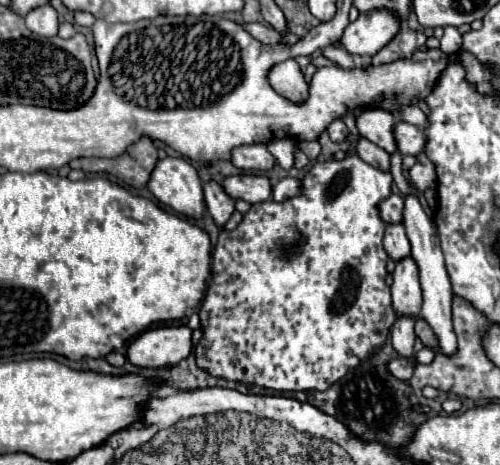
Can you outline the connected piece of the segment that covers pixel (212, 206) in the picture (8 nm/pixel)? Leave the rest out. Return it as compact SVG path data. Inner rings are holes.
M215 181L205 183L203 187L205 191L205 203L207 203L207 211L211 213L211 217L215 219L217 225L225 225L229 221L229 217L235 211L235 201L223 191L223 187Z

